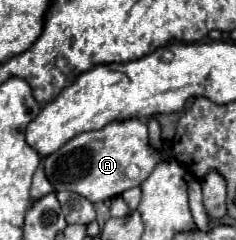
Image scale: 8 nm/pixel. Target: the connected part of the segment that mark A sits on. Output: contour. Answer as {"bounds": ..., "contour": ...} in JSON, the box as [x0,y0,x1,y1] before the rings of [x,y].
{"bounds":[45,118,171,202],"contour":[[[131,118],[125,122],[111,122],[101,130],[83,132],[61,146],[55,154],[45,158],[45,174],[53,184],[55,192],[71,190],[85,196],[91,202],[105,202],[115,196],[121,196],[127,188],[139,186],[171,150],[163,144],[163,150],[157,152],[149,148],[147,124],[143,120]]]}

